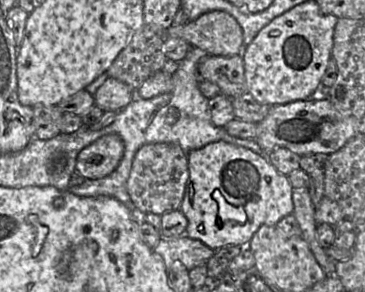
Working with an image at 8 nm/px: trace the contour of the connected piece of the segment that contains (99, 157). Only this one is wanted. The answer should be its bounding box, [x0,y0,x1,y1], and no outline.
[75,133,123,179]

